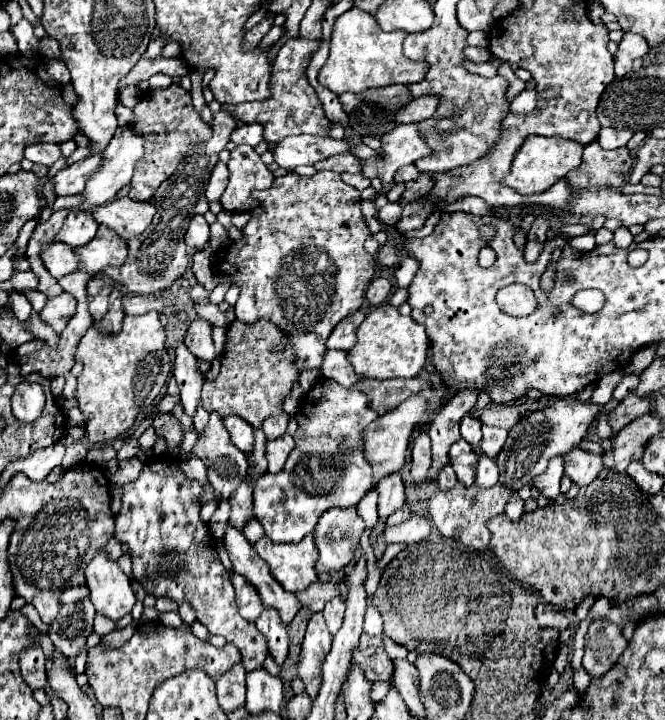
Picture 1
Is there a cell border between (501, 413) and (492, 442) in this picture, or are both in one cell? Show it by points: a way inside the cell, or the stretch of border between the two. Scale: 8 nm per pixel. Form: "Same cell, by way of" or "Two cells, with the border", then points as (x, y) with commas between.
Two cells, with the border (482, 425), (498, 426), (499, 428), (504, 428), (506, 431), (508, 431)

